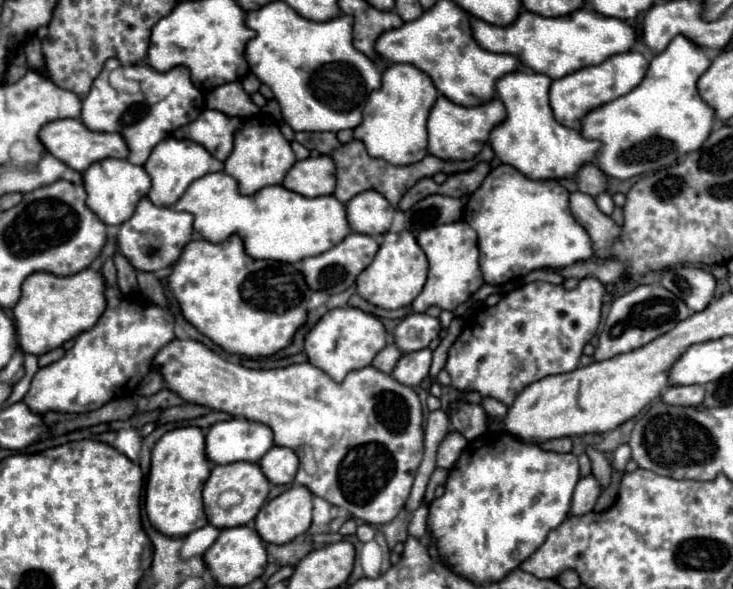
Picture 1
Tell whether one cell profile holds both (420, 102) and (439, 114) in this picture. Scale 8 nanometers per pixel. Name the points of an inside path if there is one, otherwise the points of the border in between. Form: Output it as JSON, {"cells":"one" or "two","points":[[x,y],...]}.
{"cells":"two","points":[[427,153],[427,117],[430,115],[431,105],[434,105],[434,102],[436,101],[436,98],[438,98],[439,95]]}

